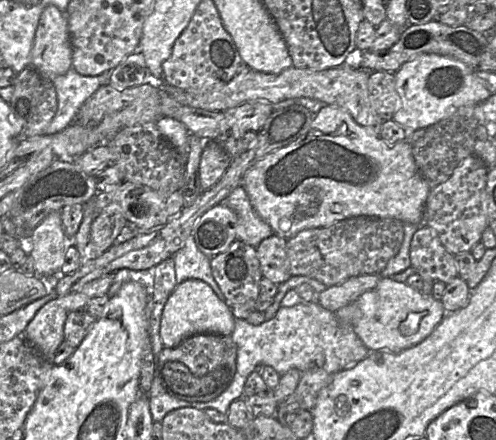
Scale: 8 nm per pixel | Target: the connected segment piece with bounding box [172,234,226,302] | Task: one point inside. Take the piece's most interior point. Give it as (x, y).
(190, 263)

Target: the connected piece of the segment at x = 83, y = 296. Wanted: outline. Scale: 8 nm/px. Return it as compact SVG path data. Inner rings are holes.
M109 273L85 284L80 290L65 296L56 297L46 303L27 325L24 333L18 336L24 338L32 344L42 356L50 363L53 363L58 346L64 341L64 324L67 316L76 310L84 309L89 300L107 294L113 283L114 273Z

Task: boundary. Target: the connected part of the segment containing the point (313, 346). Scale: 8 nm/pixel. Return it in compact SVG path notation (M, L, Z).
M317 300L304 302L292 307L280 307L273 318L260 325L251 325L244 319L235 319L235 327L231 334L237 346L236 373L230 385L216 398L210 401L185 401L168 394L156 376L155 359L164 348L160 338L160 320L151 319L150 340L154 354L154 377L148 392L149 406L154 422L161 422L170 411L193 407L204 411L213 408L227 415L231 403L244 396L244 384L247 377L262 366L273 367L279 375L290 369L303 372L311 366L318 366L333 375L344 369L353 367L369 355L362 341L356 337L351 326L342 324L334 312L324 309Z

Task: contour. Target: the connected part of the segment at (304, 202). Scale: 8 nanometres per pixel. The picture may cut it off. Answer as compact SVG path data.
M326 105L316 114L306 137L258 160L245 173L242 186L257 214L276 235L287 240L302 230L328 227L359 216L394 218L420 226L425 221L425 205L431 191L418 171L408 141L388 144L360 126L347 110L335 105Z

